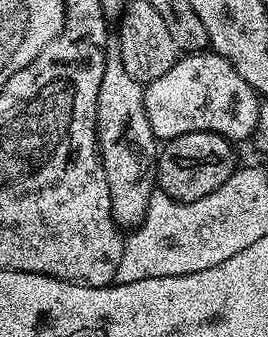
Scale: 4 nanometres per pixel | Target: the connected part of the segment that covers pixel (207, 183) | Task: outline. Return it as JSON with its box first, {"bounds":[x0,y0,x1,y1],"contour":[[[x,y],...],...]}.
{"bounds":[159,133,239,201],"contour":[[[188,133],[164,142],[159,153],[159,189],[172,201],[198,201],[217,189],[224,189],[227,179],[239,167],[233,154],[234,142],[218,133]]]}

